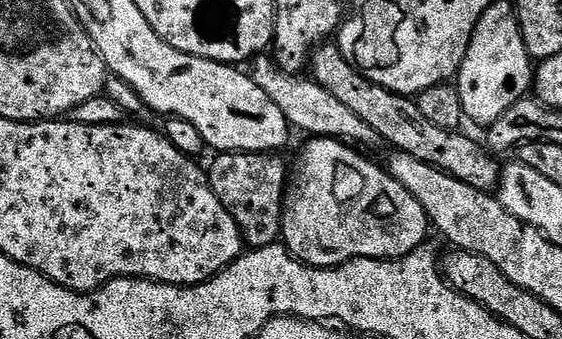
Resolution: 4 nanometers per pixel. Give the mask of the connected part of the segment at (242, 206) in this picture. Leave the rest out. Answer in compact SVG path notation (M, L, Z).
M265 151L222 153L208 167L210 187L238 226L247 248L268 247L279 242L282 233L282 200L288 190L288 167L280 167L283 156Z

